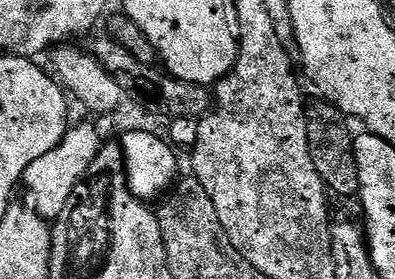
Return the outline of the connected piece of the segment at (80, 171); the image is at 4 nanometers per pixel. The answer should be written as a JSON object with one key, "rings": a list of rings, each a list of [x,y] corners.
{"rings":[[[76,125],[67,128],[62,142],[52,147],[48,155],[40,155],[40,159],[29,165],[22,176],[21,184],[24,189],[26,185],[27,195],[34,197],[34,212],[40,214],[47,223],[57,221],[60,211],[64,211],[64,203],[68,203],[72,195],[72,187],[76,187],[78,180],[91,172],[94,160],[98,158],[98,150],[104,144],[103,138],[98,138],[98,133],[92,126]]]}

